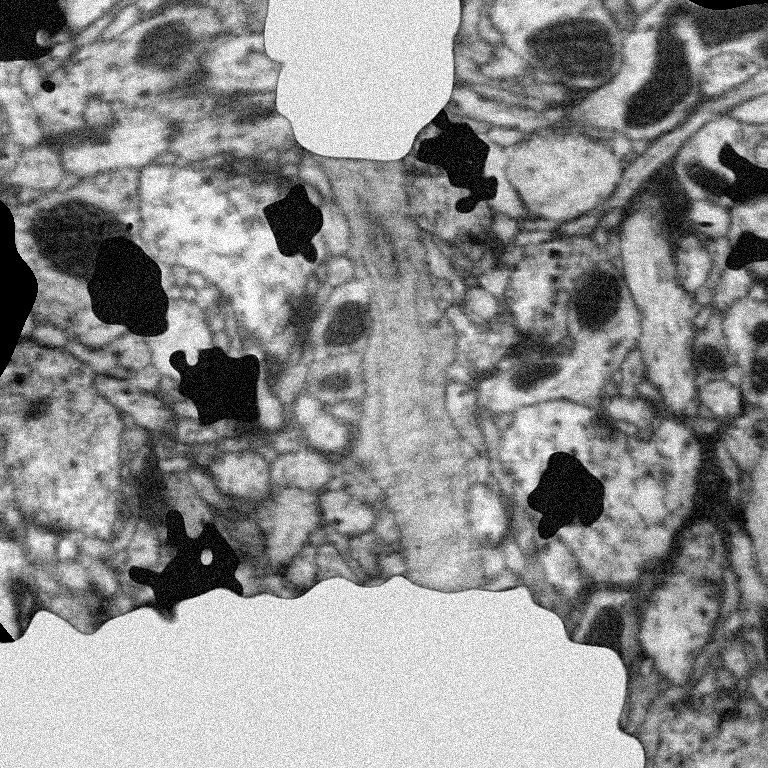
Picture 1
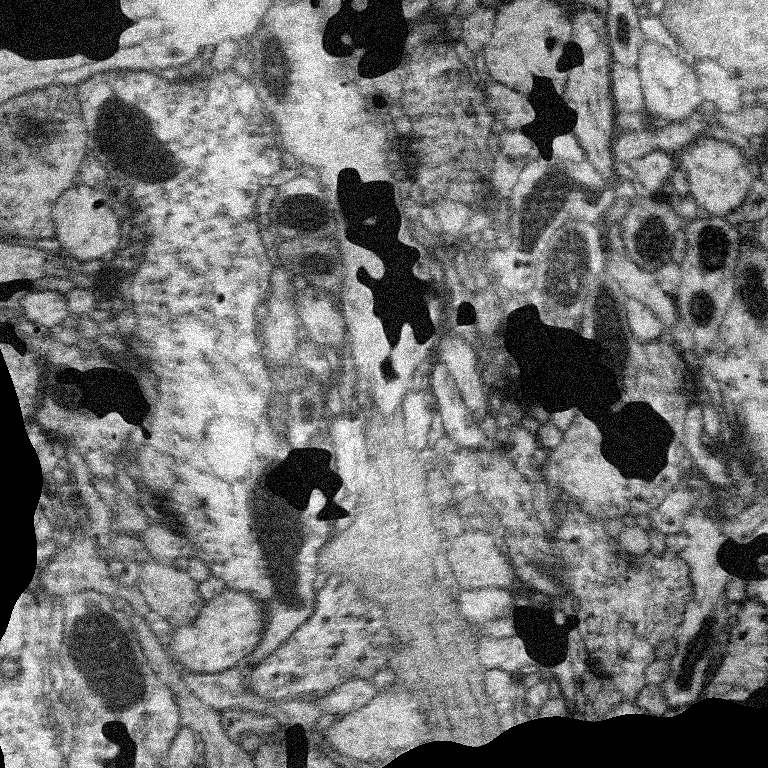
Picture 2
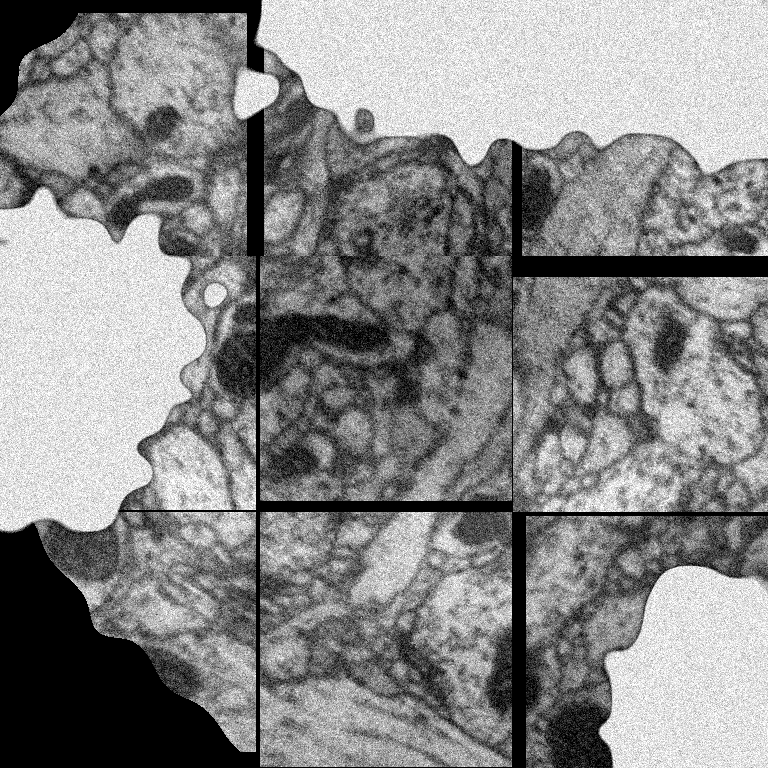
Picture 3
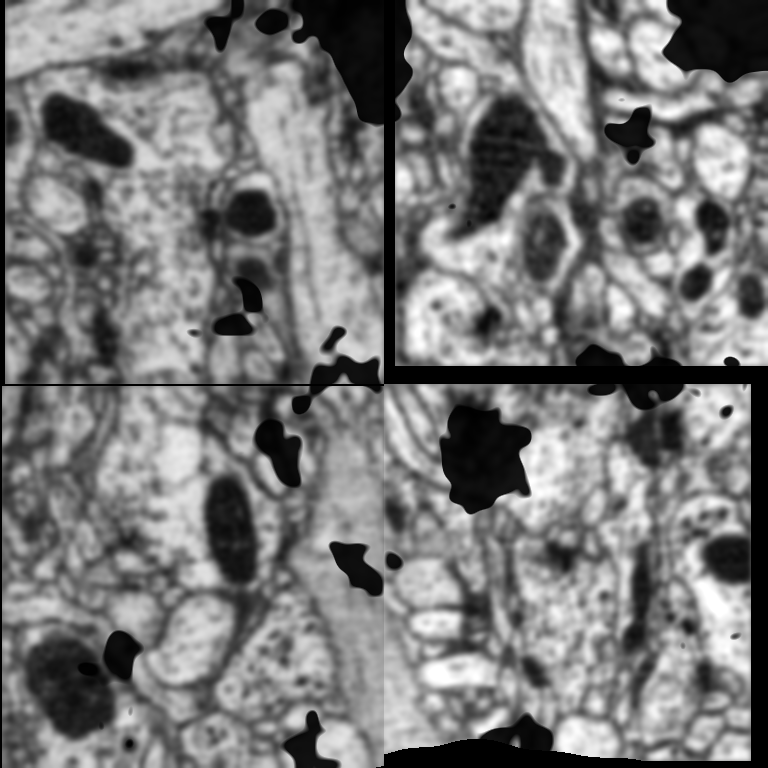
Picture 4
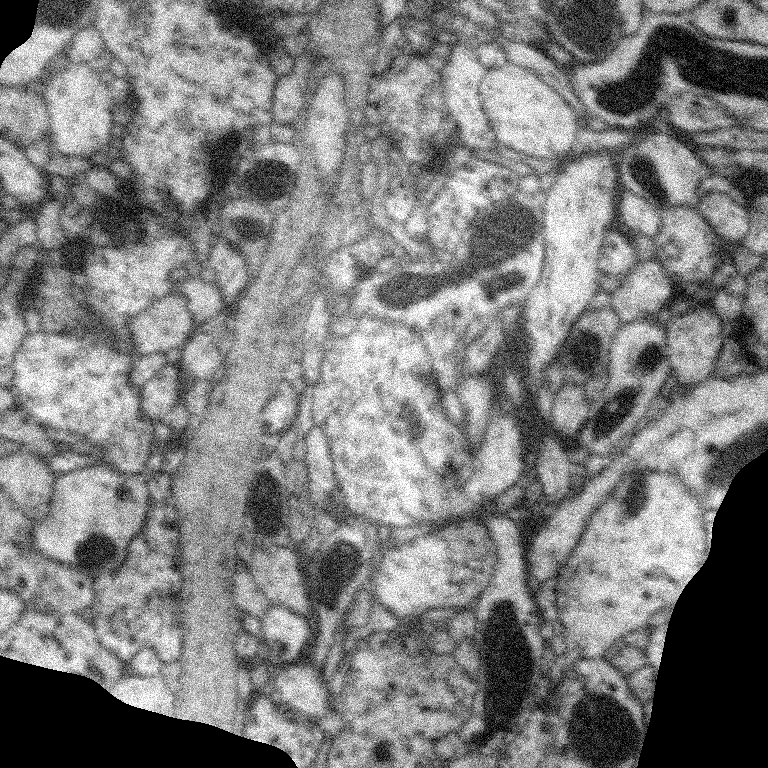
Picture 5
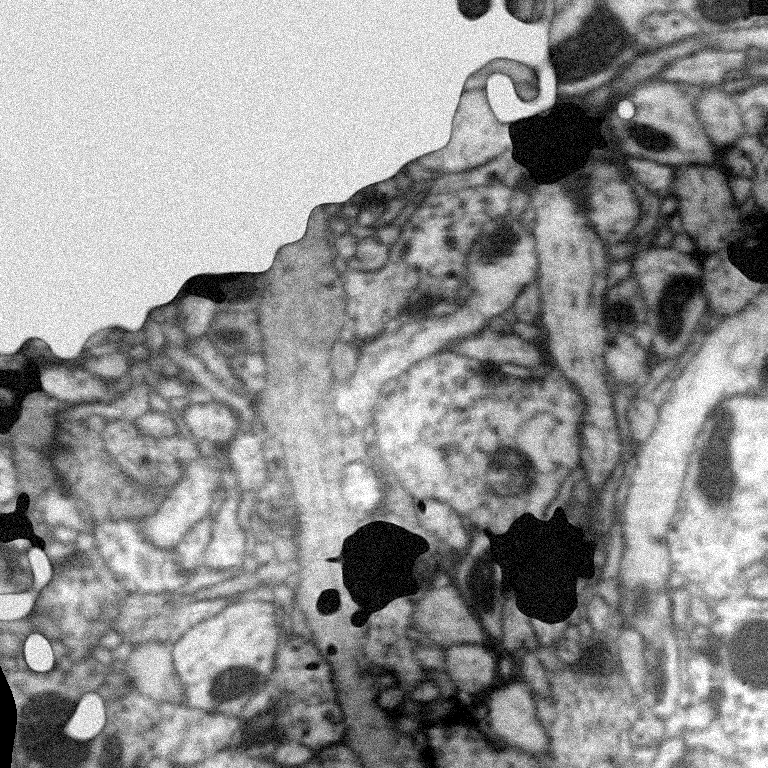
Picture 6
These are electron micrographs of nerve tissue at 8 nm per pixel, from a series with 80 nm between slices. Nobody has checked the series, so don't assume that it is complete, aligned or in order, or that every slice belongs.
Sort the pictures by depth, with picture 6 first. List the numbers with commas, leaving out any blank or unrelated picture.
6, 1, 5, 3, 4, 2

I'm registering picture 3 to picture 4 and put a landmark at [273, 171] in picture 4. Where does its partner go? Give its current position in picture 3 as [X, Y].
[429, 541]

